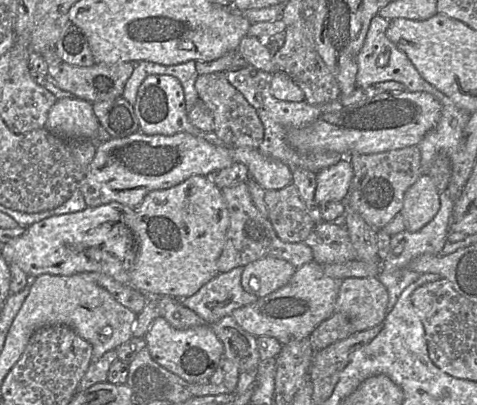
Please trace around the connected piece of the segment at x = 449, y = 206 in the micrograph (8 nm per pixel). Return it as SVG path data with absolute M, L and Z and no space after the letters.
M439 192L439 197L439 211L428 224L417 232L404 230L391 236L391 250L387 258L381 262L381 270L377 276L378 280L387 289L389 295L387 313L394 307L402 291L421 275L418 272L410 270L410 261L422 254L439 255L447 242L447 236L451 224L451 215L454 209L454 201L448 196L447 192Z

